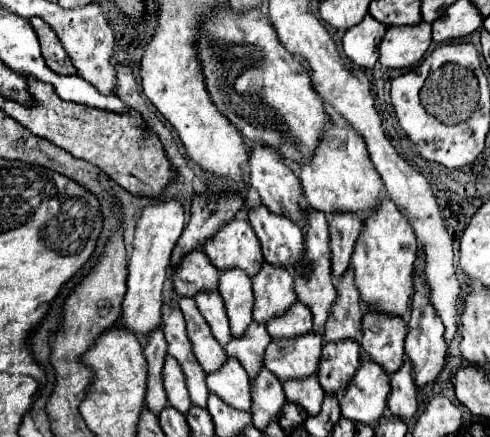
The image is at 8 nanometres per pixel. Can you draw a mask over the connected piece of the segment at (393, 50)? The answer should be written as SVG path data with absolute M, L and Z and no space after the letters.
M426 22L414 26L390 26L380 44L380 64L386 68L408 68L428 50L432 26Z

